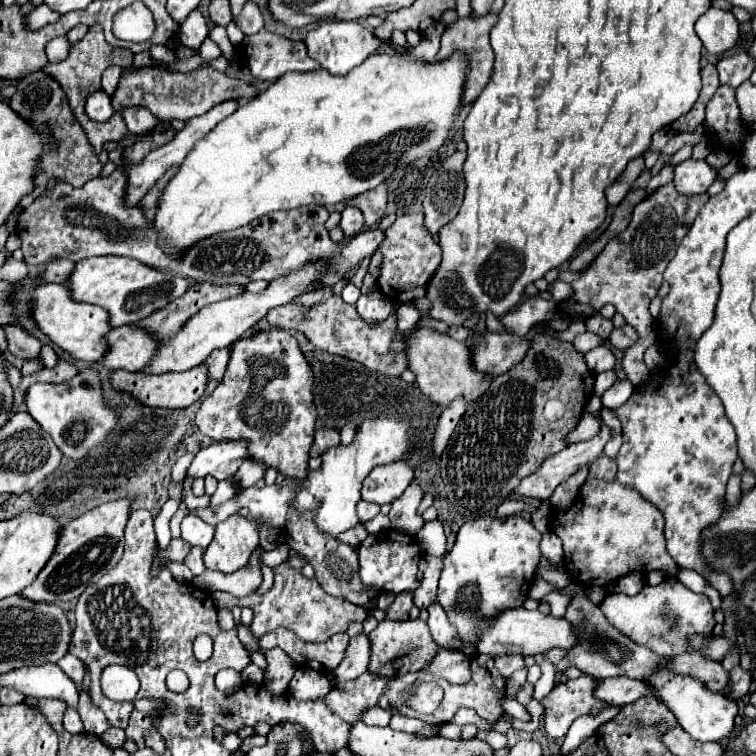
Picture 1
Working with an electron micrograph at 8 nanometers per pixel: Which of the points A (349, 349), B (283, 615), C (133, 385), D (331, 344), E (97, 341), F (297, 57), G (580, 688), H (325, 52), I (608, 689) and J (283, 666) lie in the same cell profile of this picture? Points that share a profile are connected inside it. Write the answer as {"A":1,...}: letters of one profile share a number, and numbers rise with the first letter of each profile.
{"A":1,"B":2,"C":3,"D":1,"E":4,"F":5,"G":6,"H":7,"I":8,"J":9}

